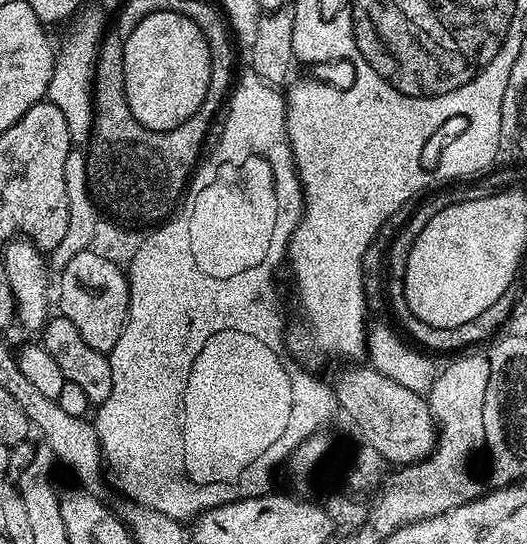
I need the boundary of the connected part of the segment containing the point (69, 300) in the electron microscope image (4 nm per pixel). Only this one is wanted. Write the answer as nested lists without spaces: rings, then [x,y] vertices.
[[[86,250],[71,258],[63,271],[59,272],[60,307],[59,314],[65,315],[82,333],[82,341],[90,349],[111,353],[122,337],[122,329],[128,320],[128,277],[125,268],[119,263],[108,261]]]

